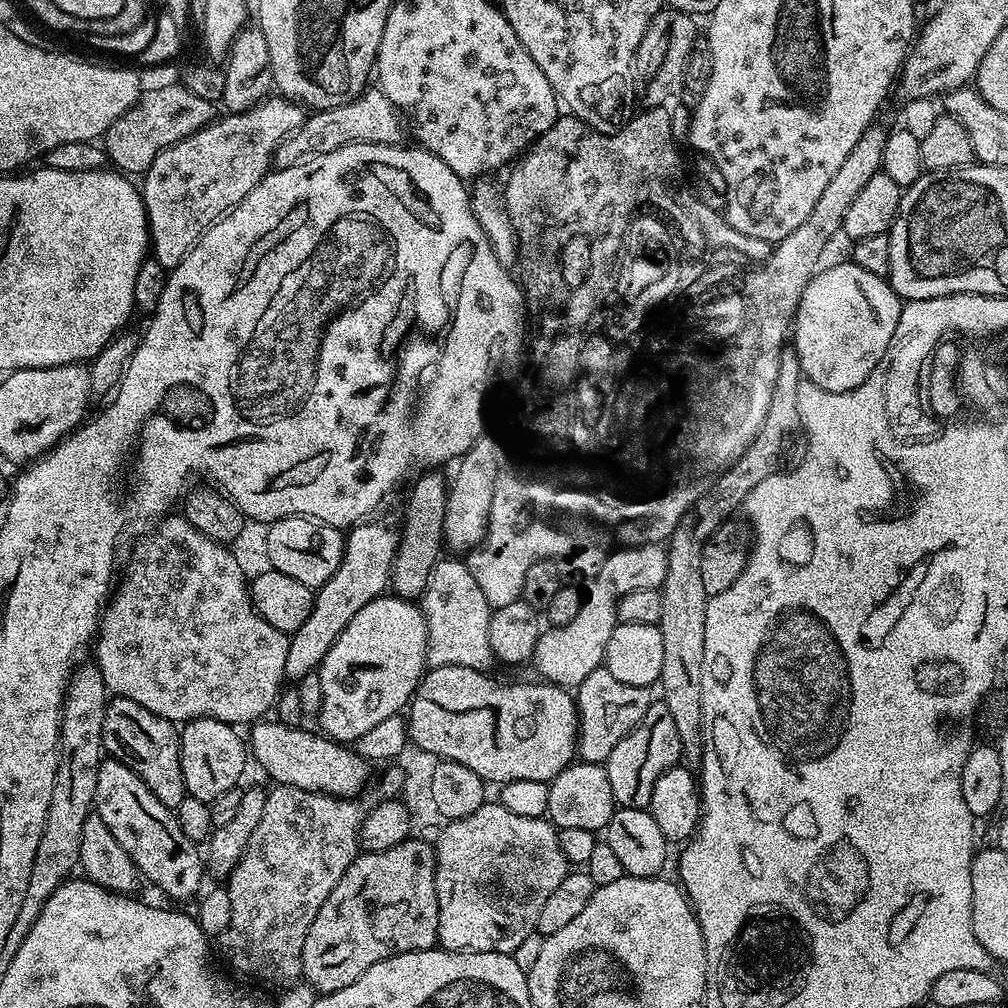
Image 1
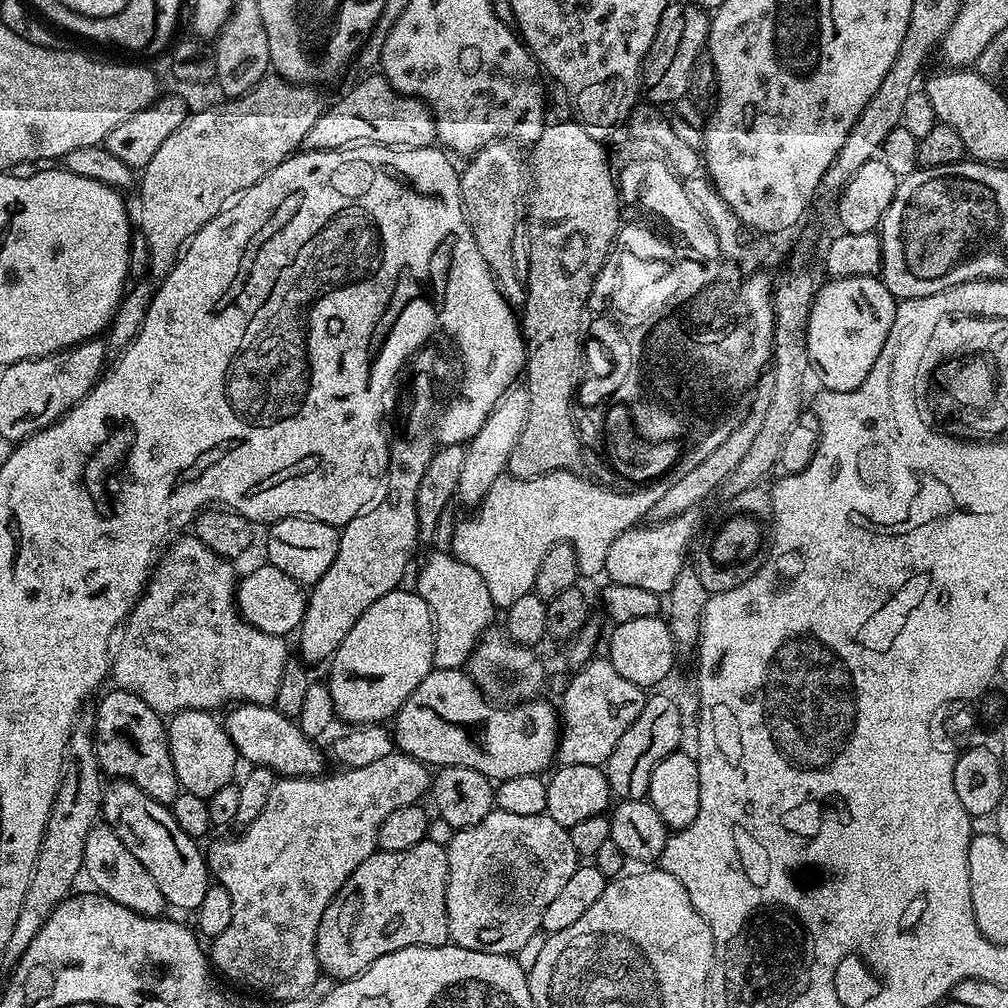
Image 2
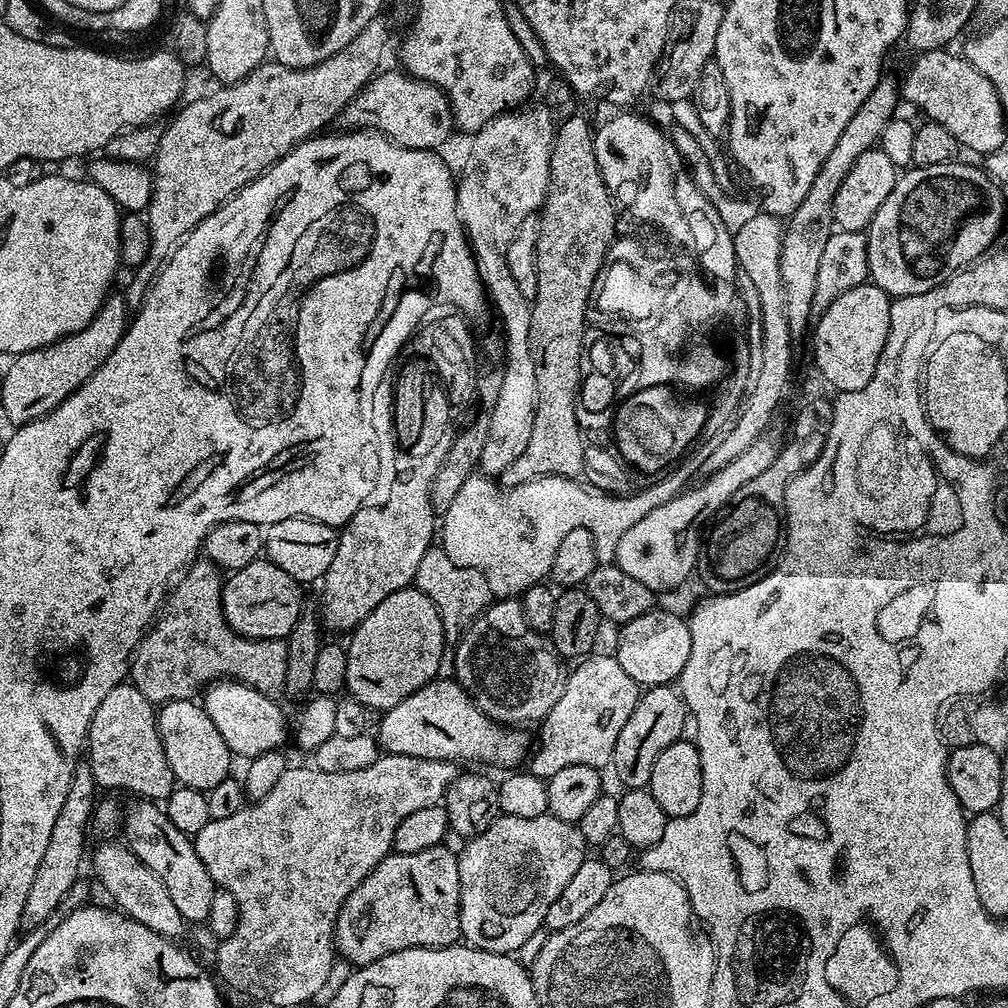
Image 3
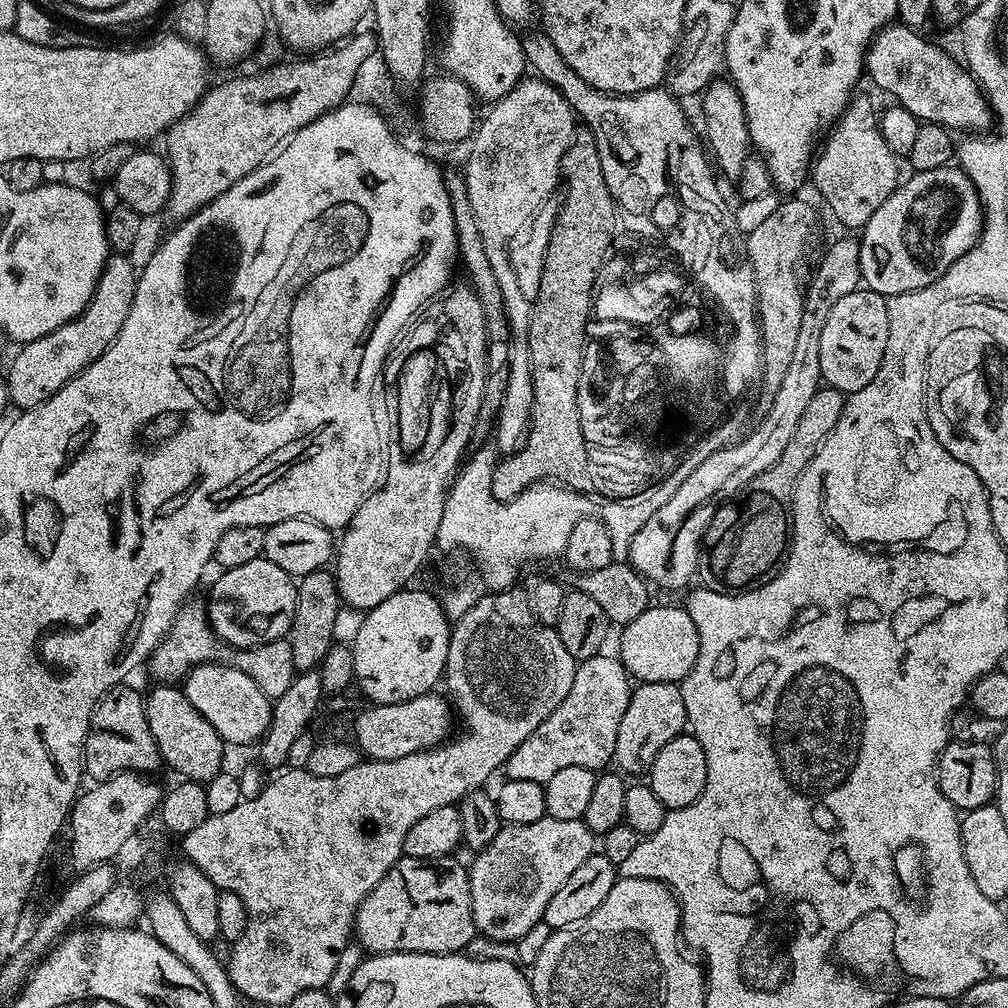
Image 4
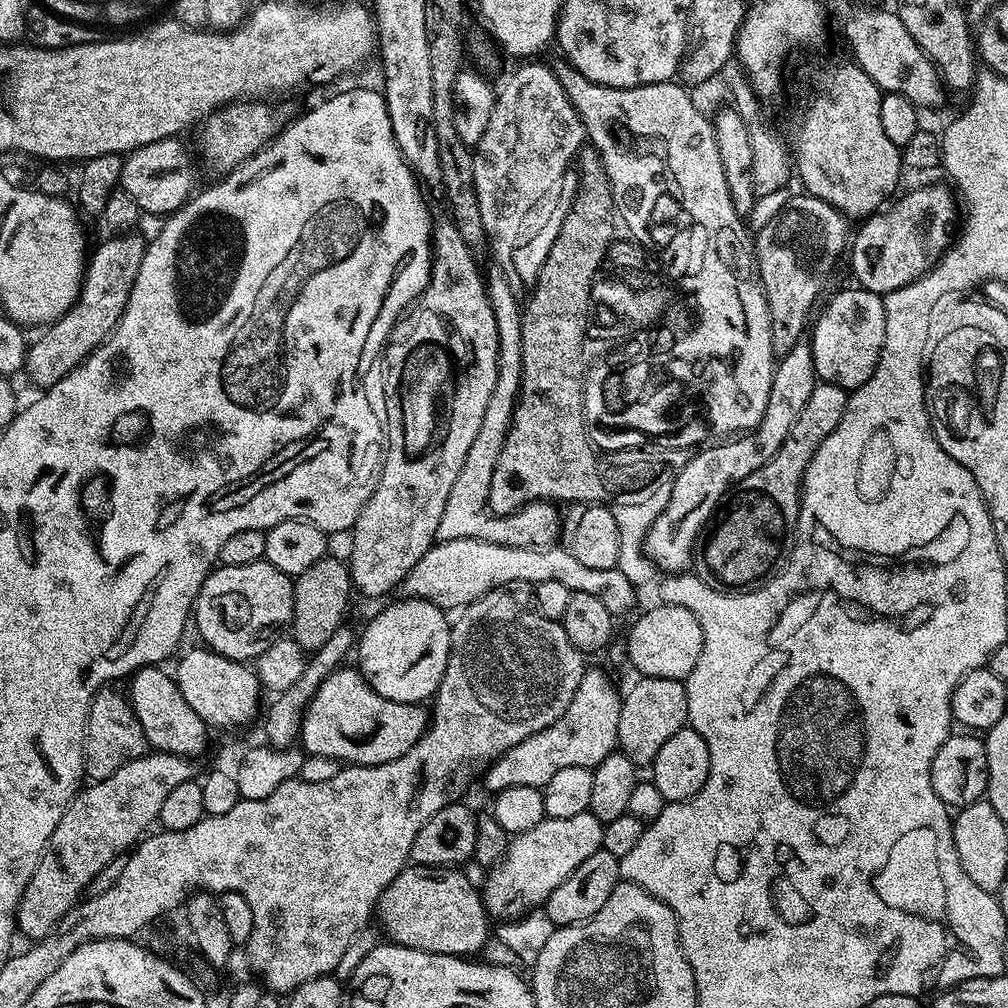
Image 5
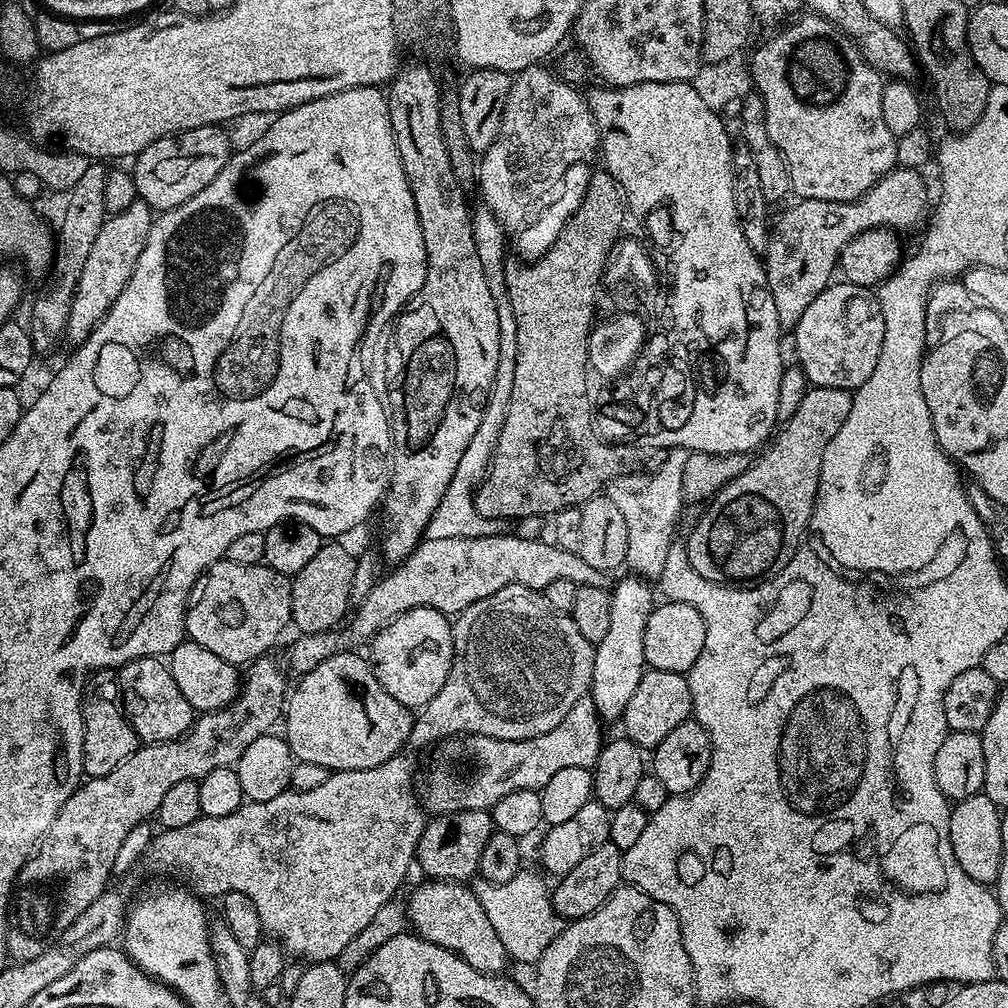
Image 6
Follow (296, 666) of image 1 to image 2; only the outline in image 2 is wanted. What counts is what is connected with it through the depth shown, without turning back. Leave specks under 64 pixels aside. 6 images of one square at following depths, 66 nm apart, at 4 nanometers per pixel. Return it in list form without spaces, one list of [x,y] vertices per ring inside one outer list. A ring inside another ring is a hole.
[[[406,414],[403,421],[404,433],[400,440],[393,439],[390,444],[384,501],[382,496],[379,503],[339,529],[338,554],[334,554],[330,570],[326,570],[326,574],[322,574],[307,593],[304,617],[298,629],[298,656],[305,665],[320,664],[324,659],[325,663],[335,656],[338,646],[342,646],[342,638],[354,630],[354,622],[358,622],[358,618],[362,618],[378,598],[401,587],[400,579],[416,552],[416,543],[422,540],[416,499],[422,474],[426,474],[426,466],[434,451],[431,432],[434,422],[426,422],[426,414]]]

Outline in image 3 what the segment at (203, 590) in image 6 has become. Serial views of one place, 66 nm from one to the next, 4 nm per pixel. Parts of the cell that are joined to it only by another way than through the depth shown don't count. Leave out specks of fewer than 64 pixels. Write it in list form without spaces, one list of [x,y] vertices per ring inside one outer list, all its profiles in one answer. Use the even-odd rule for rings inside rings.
[[[261,558],[250,562],[250,566],[242,566],[242,570],[231,573],[223,581],[222,591],[220,593],[220,605],[224,607],[224,617],[232,629],[239,634],[251,640],[284,640],[294,630],[294,622],[298,622],[302,605],[300,605],[301,585],[286,570],[278,570],[267,560]]]

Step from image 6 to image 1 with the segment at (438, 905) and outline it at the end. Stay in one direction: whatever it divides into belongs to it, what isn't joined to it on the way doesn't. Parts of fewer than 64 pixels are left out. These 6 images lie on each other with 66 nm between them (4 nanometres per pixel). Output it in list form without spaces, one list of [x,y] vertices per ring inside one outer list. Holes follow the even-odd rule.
[[[409,838],[390,850],[364,852],[357,855],[346,874],[330,890],[330,898],[322,902],[310,930],[306,946],[302,946],[302,976],[307,983],[323,994],[350,986],[370,966],[400,952],[422,952],[438,944],[438,894],[436,893],[436,850],[431,843]]]

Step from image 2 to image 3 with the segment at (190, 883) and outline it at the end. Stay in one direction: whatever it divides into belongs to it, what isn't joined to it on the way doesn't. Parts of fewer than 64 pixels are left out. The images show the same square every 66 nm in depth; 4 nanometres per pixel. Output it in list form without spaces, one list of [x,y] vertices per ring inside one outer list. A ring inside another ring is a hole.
[[[143,798],[132,803],[136,804],[125,807],[122,812],[122,833],[128,839],[124,839],[126,847],[165,884],[182,918],[189,925],[203,925],[210,914],[210,898],[214,898],[217,886],[206,866],[202,866],[202,858],[198,858],[193,837],[182,834],[159,803]]]

